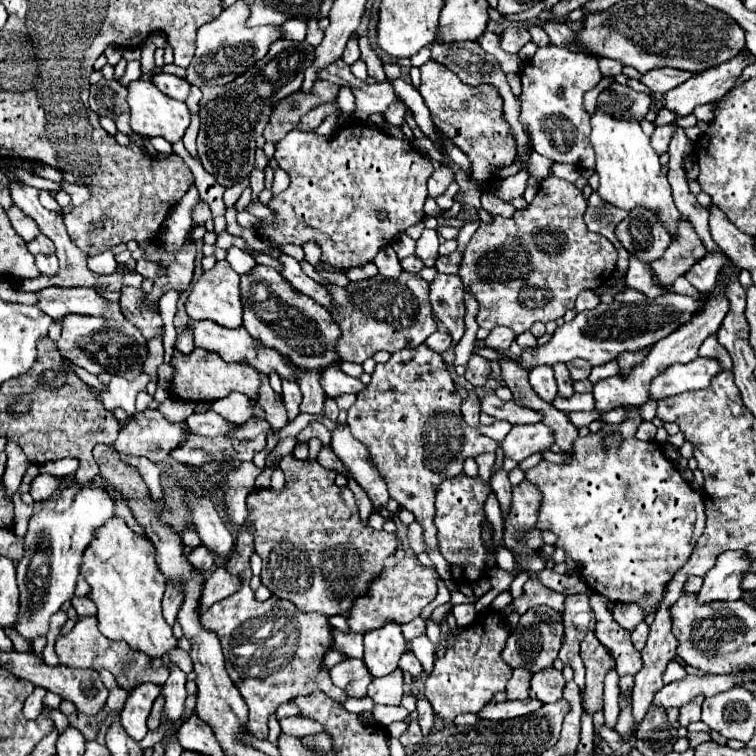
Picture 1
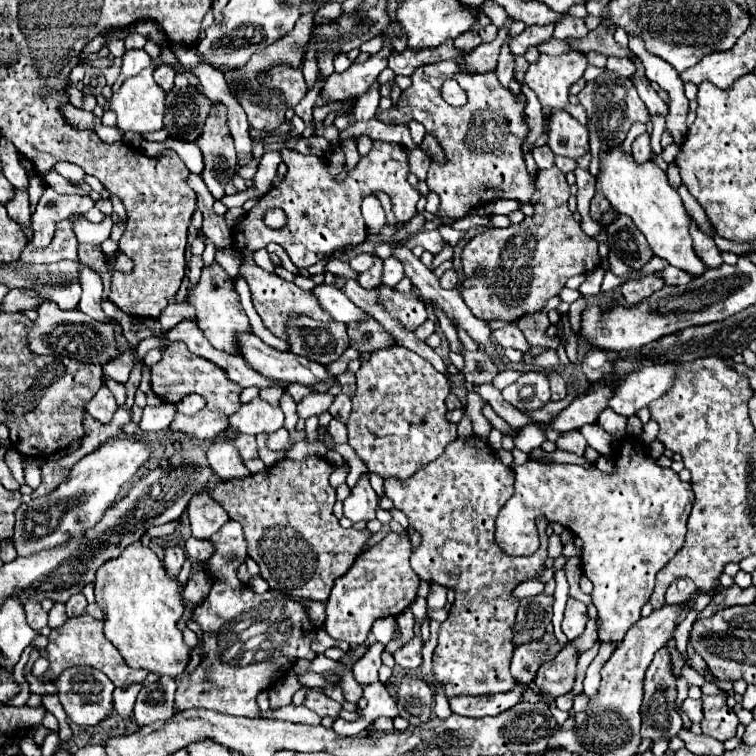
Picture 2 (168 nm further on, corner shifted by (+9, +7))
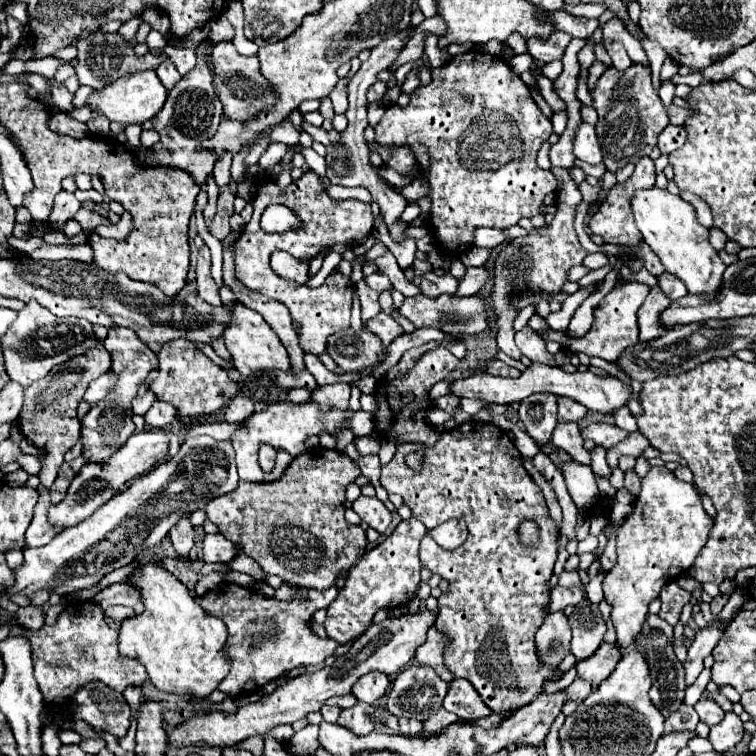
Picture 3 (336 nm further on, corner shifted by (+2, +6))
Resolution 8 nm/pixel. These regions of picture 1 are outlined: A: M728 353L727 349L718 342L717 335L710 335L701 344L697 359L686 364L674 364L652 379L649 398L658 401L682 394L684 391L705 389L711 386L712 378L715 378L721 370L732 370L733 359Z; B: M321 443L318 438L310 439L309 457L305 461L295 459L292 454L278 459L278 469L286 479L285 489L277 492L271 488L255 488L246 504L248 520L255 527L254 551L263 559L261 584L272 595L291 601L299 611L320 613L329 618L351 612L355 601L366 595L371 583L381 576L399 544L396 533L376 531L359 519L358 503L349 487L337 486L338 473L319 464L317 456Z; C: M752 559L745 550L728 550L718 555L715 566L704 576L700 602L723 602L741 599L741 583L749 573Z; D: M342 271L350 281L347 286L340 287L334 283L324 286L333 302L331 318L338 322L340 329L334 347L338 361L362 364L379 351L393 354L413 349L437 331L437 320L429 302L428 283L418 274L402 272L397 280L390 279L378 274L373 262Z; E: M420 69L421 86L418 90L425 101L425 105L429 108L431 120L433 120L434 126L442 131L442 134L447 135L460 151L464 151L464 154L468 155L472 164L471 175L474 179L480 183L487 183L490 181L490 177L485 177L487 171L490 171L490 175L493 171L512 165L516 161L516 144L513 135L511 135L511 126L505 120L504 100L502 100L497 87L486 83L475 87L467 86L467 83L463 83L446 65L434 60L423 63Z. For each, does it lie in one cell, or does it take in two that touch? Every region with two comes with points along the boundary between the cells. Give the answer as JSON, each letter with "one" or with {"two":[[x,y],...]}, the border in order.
{"A":{"two":[[698,356],[715,358],[720,363],[722,369]]},"B":"one","C":"one","D":{"two":[[377,274],[359,281],[350,281]]},"E":"one"}

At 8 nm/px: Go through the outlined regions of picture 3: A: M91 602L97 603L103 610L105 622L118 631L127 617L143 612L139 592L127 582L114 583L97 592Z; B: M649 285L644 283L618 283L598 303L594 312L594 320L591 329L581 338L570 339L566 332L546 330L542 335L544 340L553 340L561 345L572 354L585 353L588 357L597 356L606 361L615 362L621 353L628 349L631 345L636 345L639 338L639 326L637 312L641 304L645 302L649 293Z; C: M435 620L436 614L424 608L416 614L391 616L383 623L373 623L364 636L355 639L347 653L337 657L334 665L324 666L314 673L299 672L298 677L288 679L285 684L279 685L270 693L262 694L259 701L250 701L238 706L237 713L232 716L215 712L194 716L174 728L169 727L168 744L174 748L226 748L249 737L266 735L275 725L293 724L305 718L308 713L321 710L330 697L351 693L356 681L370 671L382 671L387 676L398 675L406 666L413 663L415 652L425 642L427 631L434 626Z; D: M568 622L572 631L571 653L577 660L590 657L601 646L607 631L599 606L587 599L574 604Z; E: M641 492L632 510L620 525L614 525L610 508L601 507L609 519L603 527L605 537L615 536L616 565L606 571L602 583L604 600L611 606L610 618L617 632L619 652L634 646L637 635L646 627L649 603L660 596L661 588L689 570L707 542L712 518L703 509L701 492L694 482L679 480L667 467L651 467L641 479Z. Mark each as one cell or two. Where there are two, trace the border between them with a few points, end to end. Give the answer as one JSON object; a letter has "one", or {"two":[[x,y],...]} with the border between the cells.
{"A":{"two":[[103,610],[110,604],[125,604],[130,606],[136,613]]},"B":"one","C":"one","D":"one","E":"one"}

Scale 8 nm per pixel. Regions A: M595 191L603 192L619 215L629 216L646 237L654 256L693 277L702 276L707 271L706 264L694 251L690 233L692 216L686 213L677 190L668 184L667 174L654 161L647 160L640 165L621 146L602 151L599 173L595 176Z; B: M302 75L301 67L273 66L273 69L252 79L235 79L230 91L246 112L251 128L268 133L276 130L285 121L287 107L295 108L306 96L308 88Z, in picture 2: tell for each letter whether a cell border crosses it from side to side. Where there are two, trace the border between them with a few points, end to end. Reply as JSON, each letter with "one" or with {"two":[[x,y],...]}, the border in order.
{"A":"one","B":"one"}

